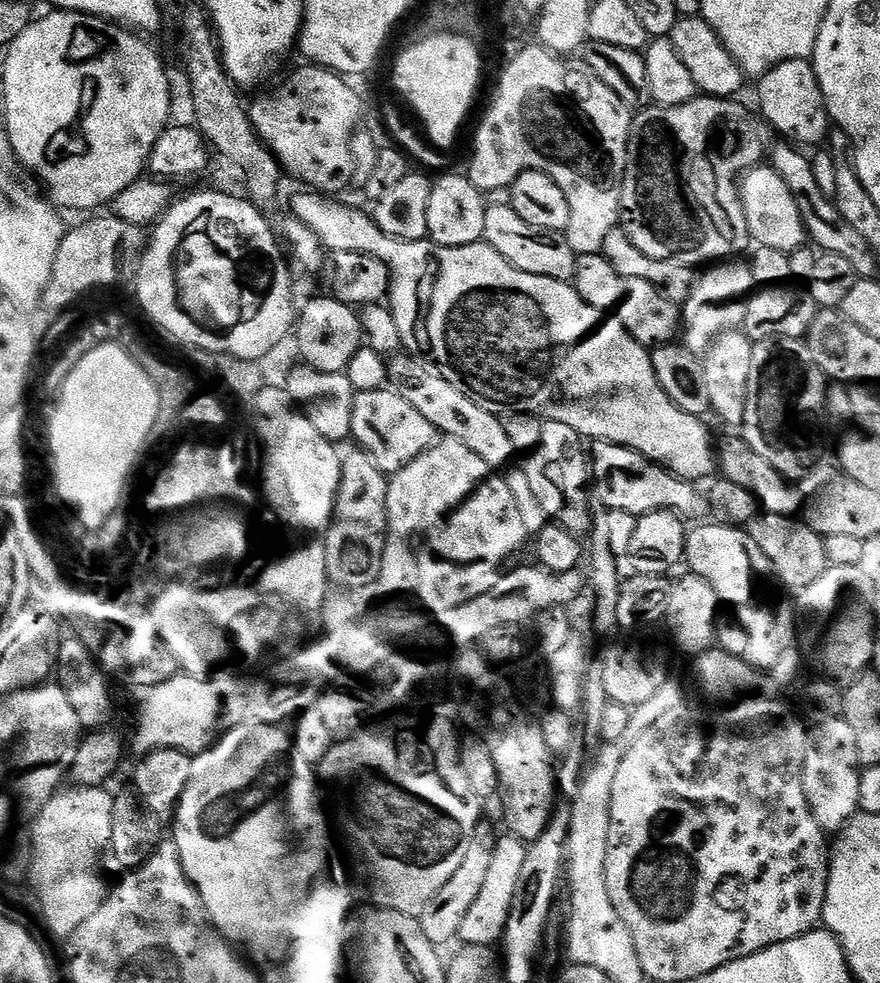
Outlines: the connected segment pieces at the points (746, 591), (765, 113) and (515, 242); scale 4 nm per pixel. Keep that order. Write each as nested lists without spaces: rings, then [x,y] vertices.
[[[700,524],[687,533],[684,542],[684,560],[689,564],[691,575],[706,578],[714,586],[721,605],[748,606],[756,596],[756,576],[773,575],[772,563],[762,554],[751,531],[731,524]]]
[[[811,59],[782,62],[771,68],[765,76],[759,77],[758,84],[760,84],[758,111],[768,121],[777,137],[783,138],[796,146],[808,146],[804,144],[816,144],[827,134],[828,128],[830,129],[828,107],[824,105],[824,95],[818,86],[818,78]]]
[[[488,205],[483,243],[498,250],[498,254],[502,254],[502,258],[506,258],[510,266],[526,270],[526,274],[538,274],[542,278],[569,282],[574,278],[577,254],[570,246],[567,235],[564,232],[546,230],[542,226],[533,226],[531,222],[526,222],[518,214],[514,214],[511,205]]]

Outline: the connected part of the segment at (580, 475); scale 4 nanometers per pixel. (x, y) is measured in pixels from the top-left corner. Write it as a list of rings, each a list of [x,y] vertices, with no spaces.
[[[544,420],[542,438],[538,446],[527,453],[526,460],[528,465],[523,465],[522,470],[530,478],[530,490],[534,498],[538,498],[538,506],[542,506],[545,517],[571,532],[587,533],[593,527],[594,521],[592,512],[588,509],[590,452],[586,447],[585,437],[563,422]]]

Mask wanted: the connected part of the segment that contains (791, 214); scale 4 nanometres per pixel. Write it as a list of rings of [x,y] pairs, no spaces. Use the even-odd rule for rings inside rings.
[[[757,166],[748,169],[738,181],[740,185],[740,197],[744,206],[744,213],[748,222],[748,229],[752,235],[752,240],[759,246],[774,246],[776,250],[792,252],[796,248],[801,248],[806,242],[806,231],[804,218],[798,208],[798,202],[790,186],[782,180],[782,174],[778,174],[771,166]]]

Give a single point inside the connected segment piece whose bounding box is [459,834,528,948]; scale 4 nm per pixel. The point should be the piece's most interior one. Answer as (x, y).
(484, 925)

